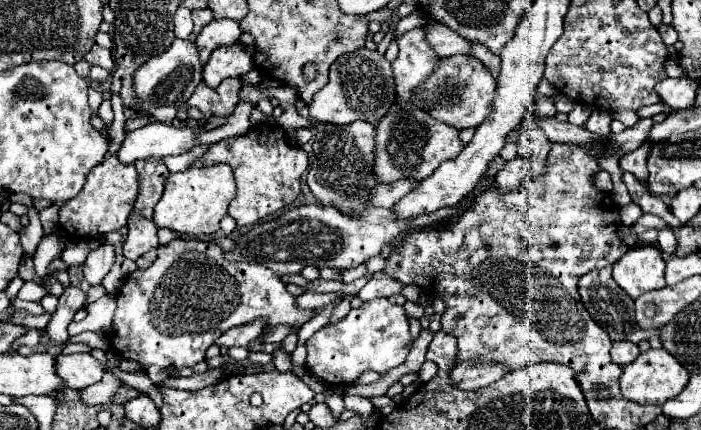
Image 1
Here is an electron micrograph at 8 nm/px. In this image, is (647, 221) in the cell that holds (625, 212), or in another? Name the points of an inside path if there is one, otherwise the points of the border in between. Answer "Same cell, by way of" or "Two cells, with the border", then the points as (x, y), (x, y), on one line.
Two cells, with the border (631, 228), (632, 226), (634, 226), (634, 224), (636, 224), (636, 222), (638, 222), (638, 220), (642, 217), (642, 214), (644, 213)

